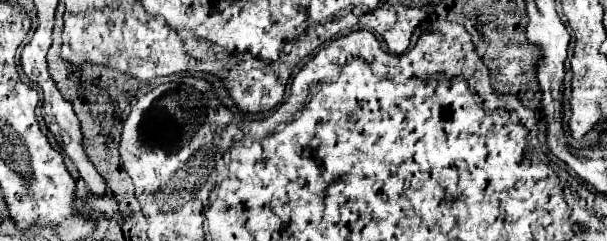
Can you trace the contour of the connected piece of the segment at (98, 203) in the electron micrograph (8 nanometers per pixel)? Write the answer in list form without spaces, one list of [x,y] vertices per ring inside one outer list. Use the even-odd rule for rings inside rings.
[[[107,192],[103,198],[89,198],[87,200],[87,206],[89,208],[93,208],[93,210],[99,210],[101,214],[105,214],[111,222],[115,222],[115,224],[121,224],[121,214],[119,214],[119,210],[117,210],[117,202],[115,202],[115,198]]]

